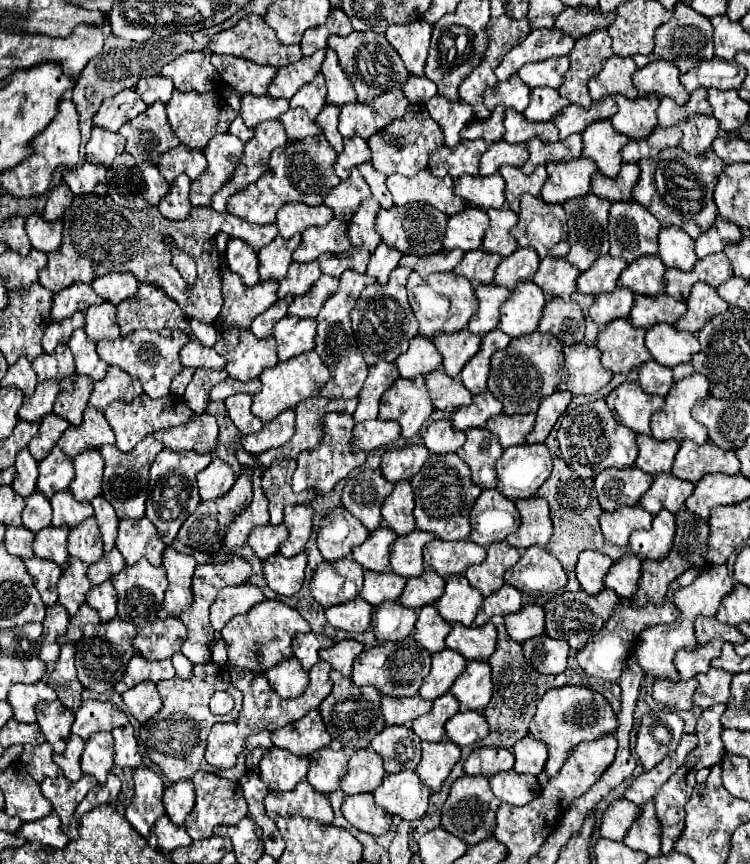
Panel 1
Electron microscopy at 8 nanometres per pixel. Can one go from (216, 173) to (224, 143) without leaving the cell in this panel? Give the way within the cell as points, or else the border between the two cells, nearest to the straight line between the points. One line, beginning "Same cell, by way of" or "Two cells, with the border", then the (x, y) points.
Same cell, by way of (218, 158)

